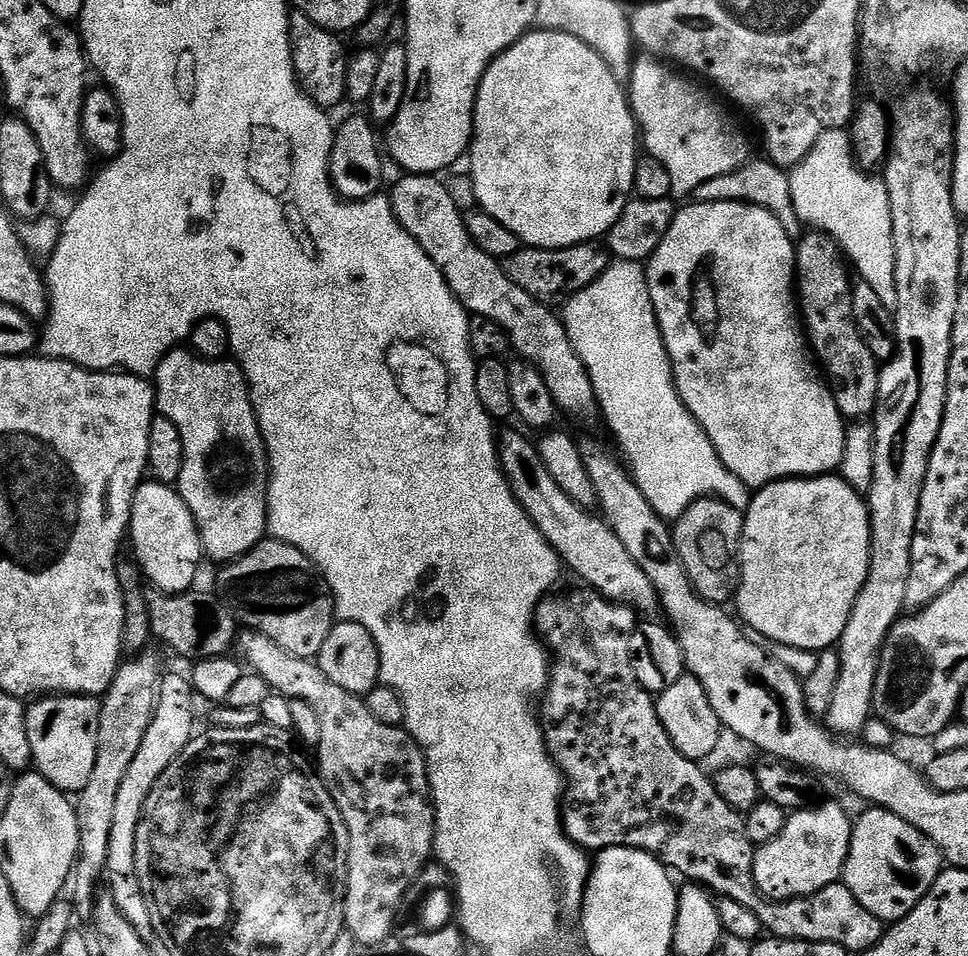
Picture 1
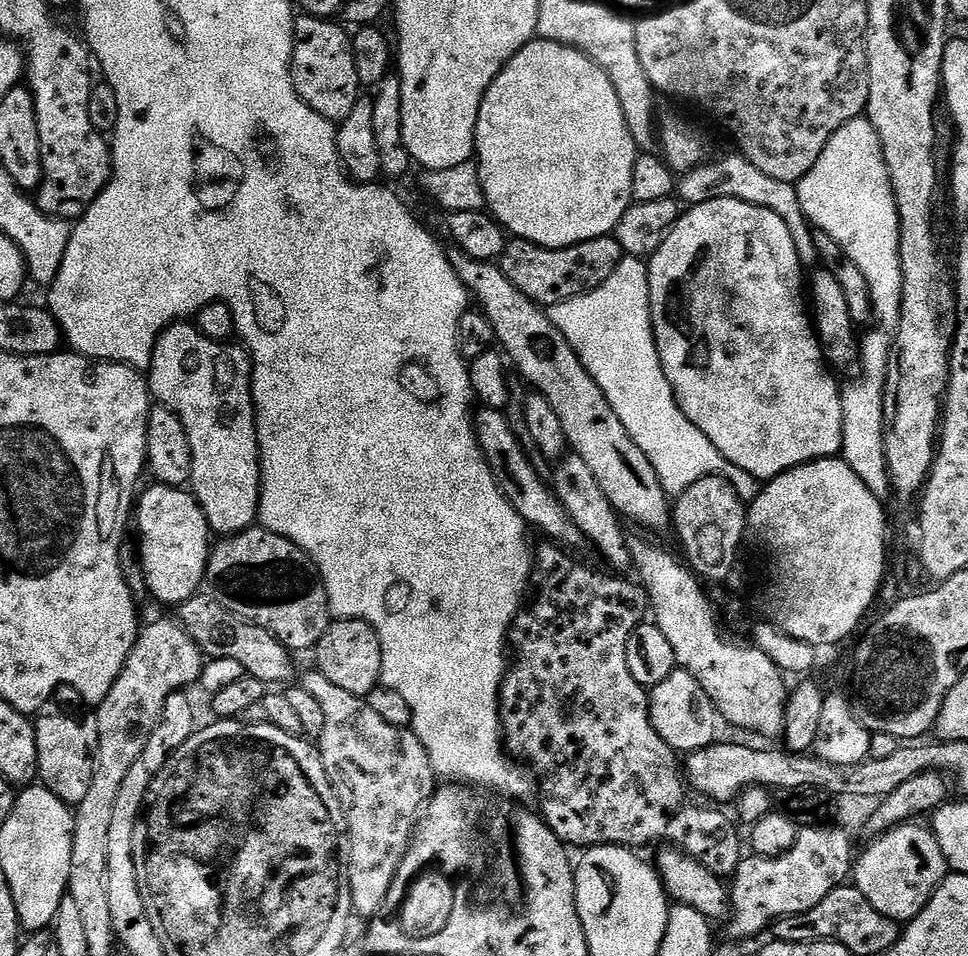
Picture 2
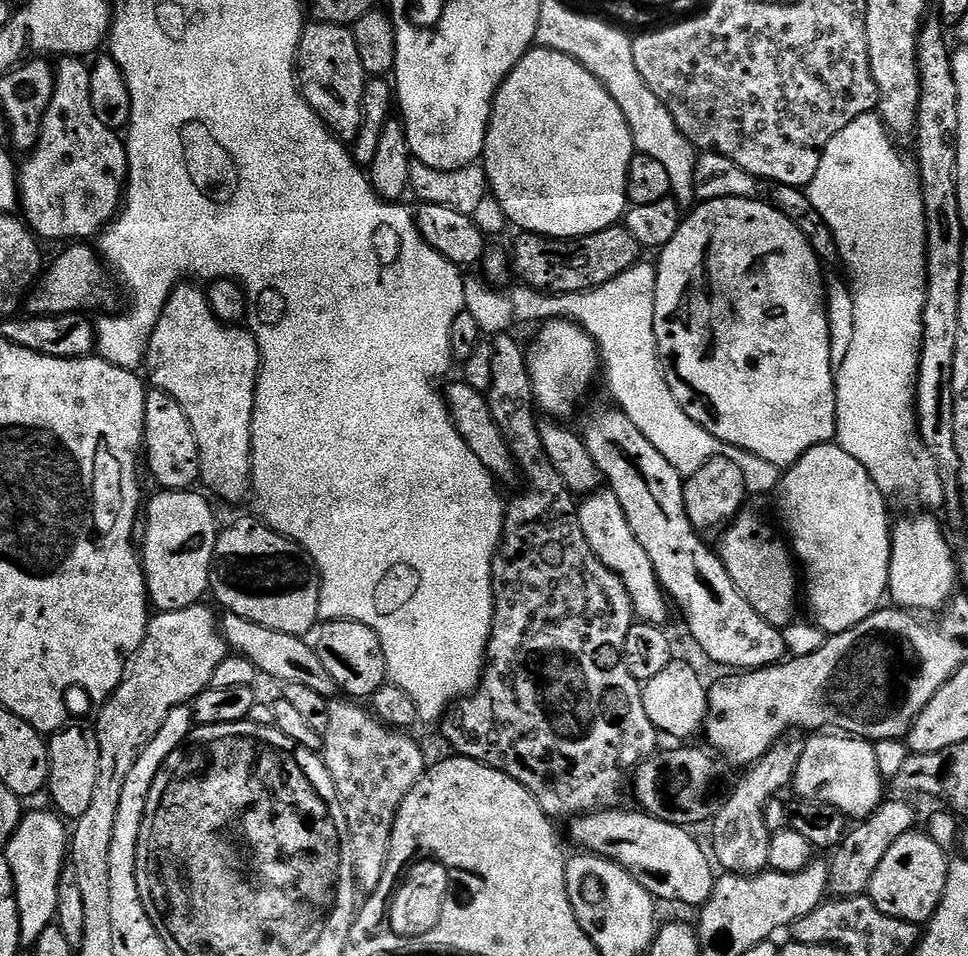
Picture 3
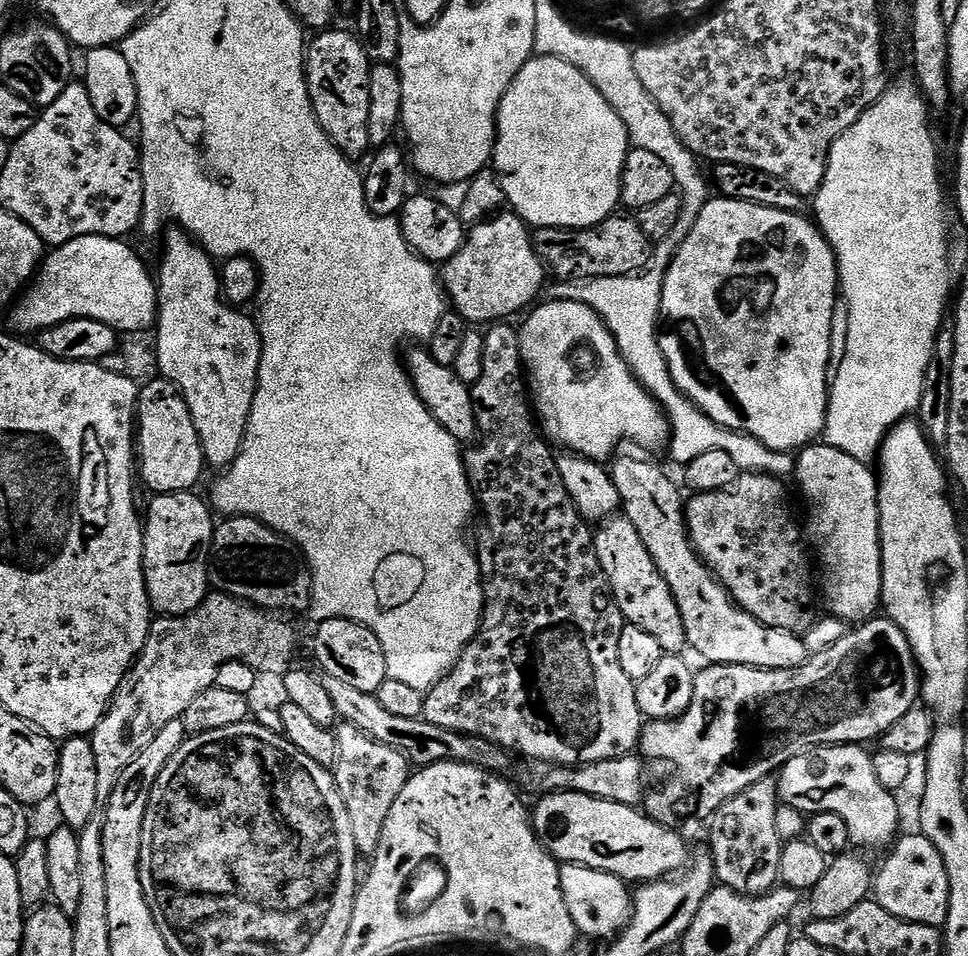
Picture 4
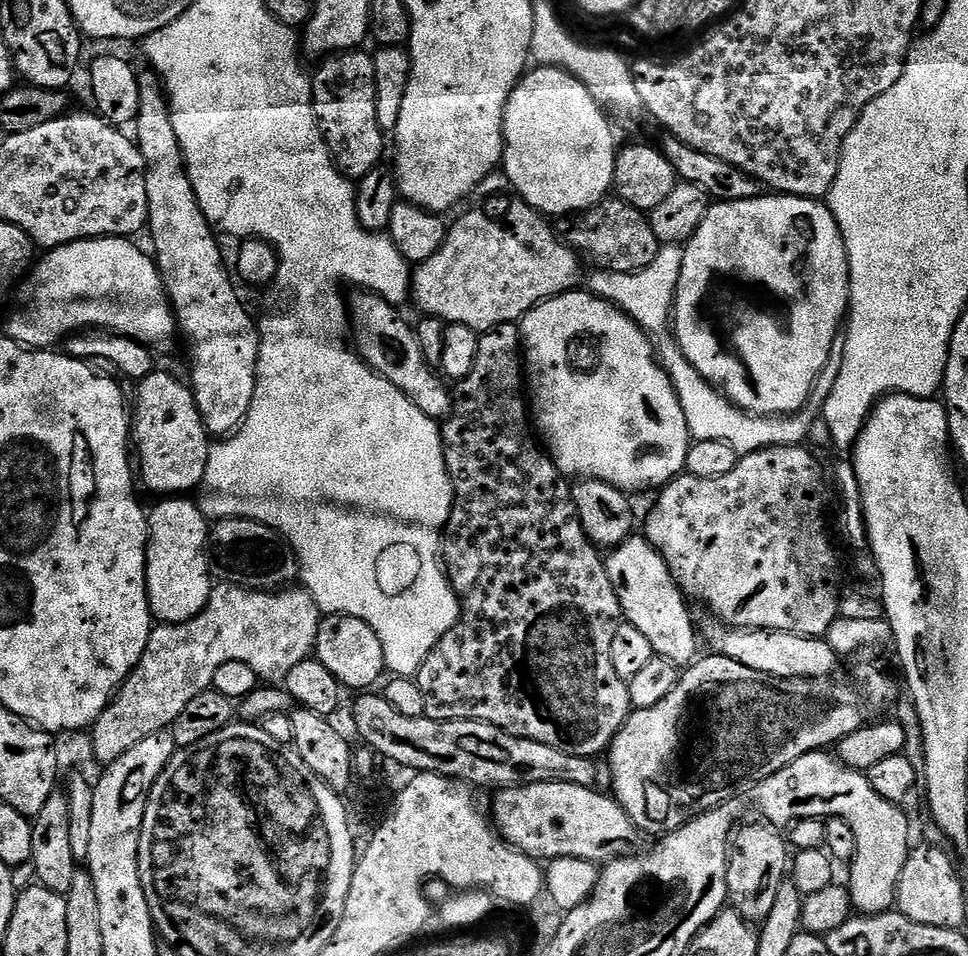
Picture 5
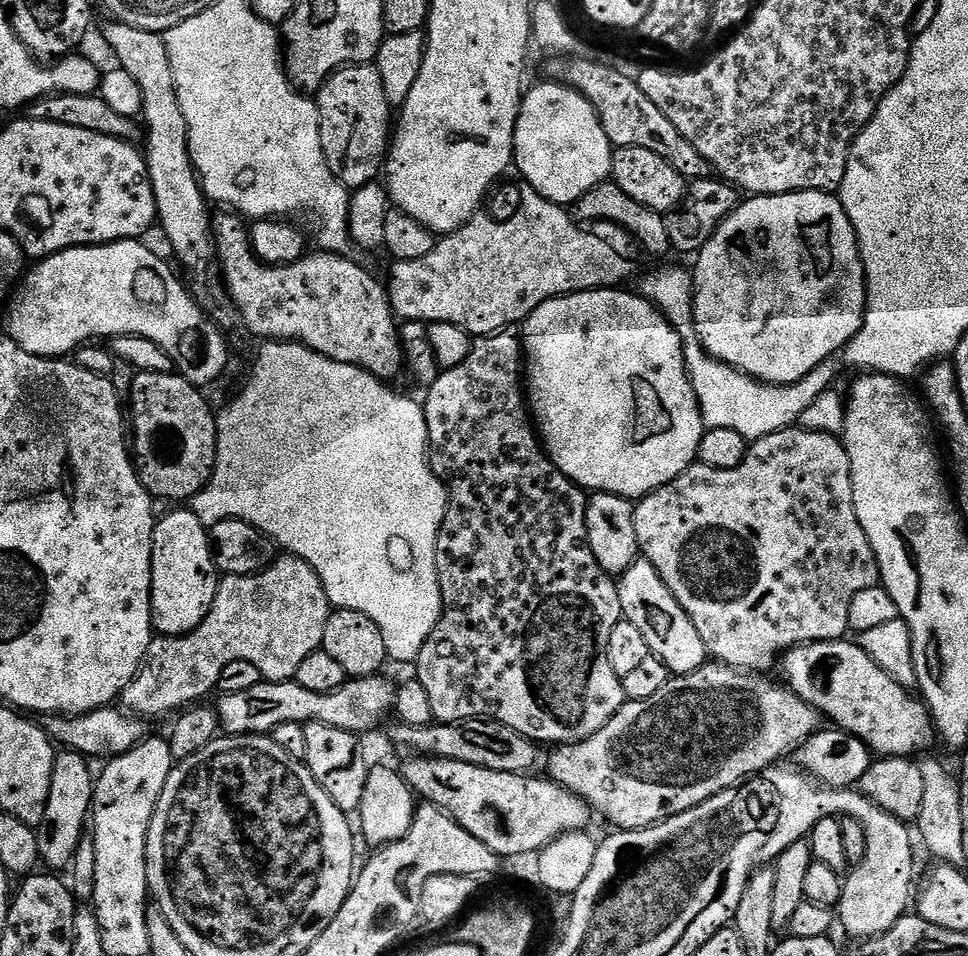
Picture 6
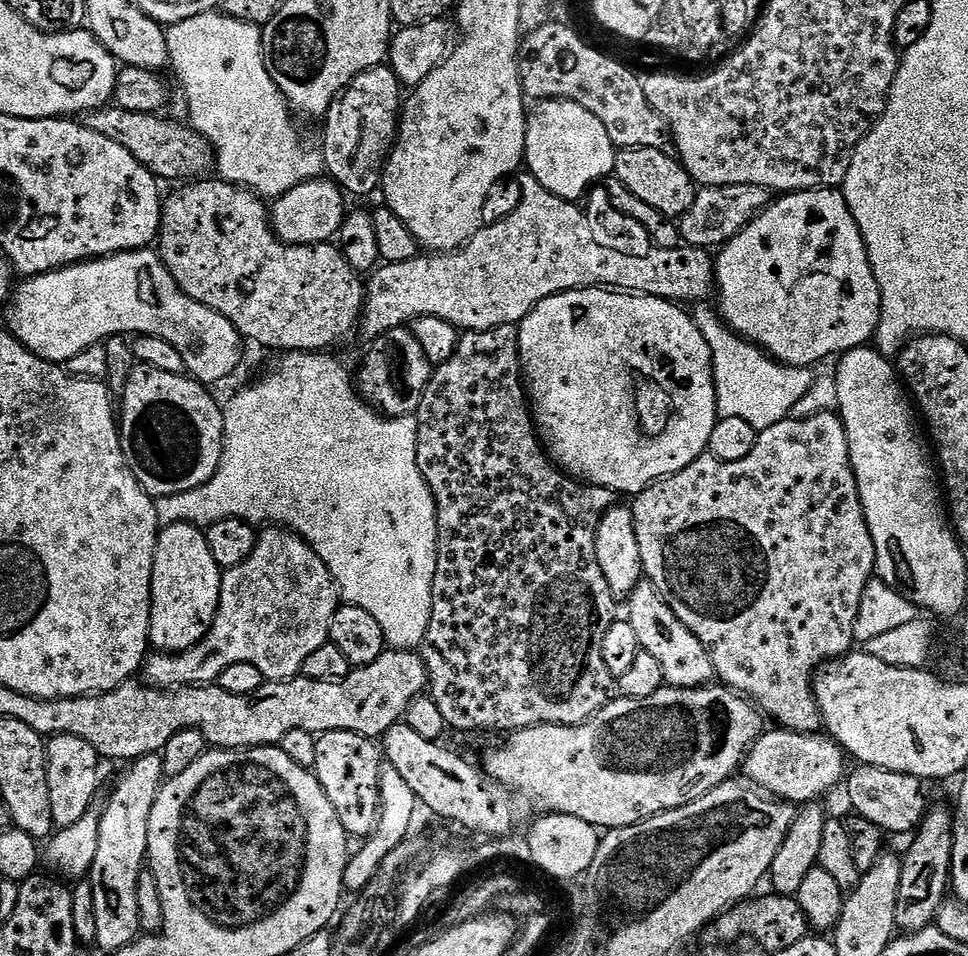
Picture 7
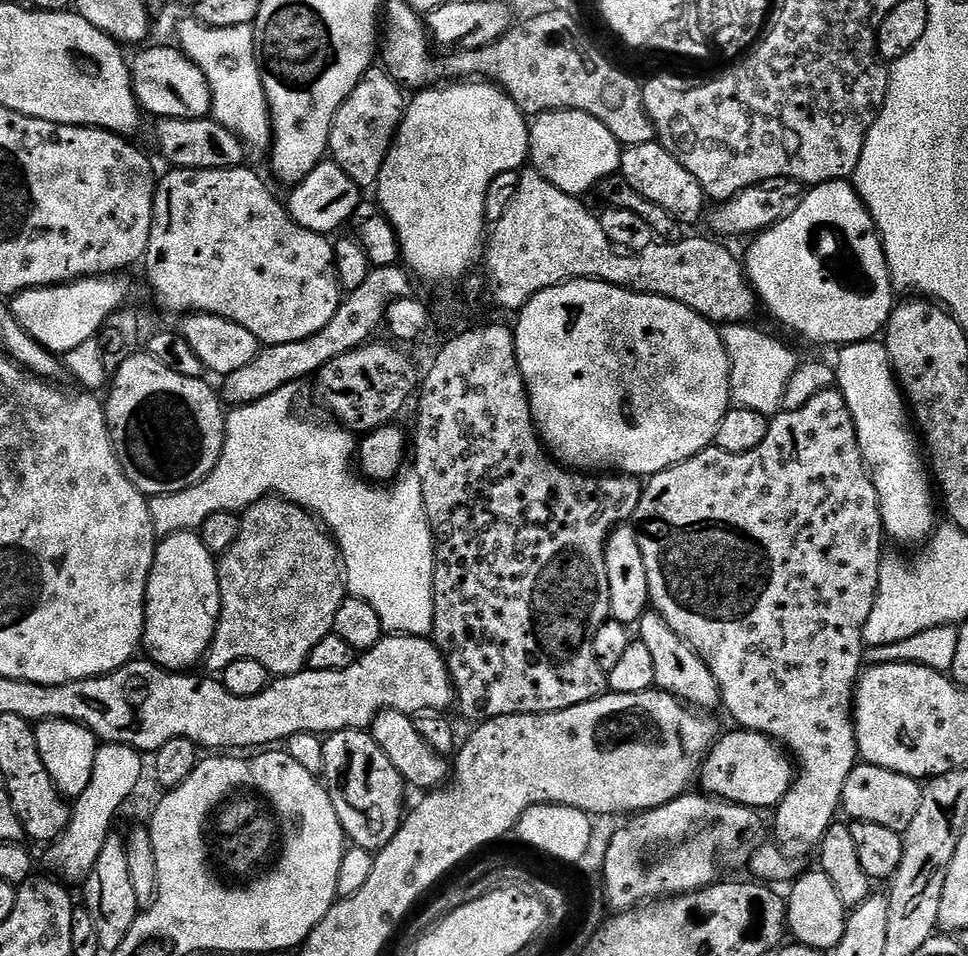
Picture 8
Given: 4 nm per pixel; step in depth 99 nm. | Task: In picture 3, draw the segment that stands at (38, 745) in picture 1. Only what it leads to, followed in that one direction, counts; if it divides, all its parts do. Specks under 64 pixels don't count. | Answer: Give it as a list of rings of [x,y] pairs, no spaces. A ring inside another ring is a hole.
[[[65,726],[58,732],[51,733],[48,740],[48,757],[50,770],[48,771],[47,795],[52,795],[51,807],[65,821],[74,822],[86,814],[90,801],[94,799],[94,786],[98,782],[98,738],[95,727],[72,728]]]

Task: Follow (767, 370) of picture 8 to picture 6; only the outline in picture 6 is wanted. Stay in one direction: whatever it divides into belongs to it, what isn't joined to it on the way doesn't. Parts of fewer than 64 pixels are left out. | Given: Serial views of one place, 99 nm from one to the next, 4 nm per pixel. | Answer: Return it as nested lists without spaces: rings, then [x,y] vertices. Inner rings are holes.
[[[660,268],[657,272],[652,272],[638,287],[639,295],[645,300],[655,304],[660,309],[660,313],[668,319],[670,326],[676,328],[676,333],[682,338],[684,347],[684,361],[688,367],[688,377],[692,383],[694,394],[700,403],[700,413],[708,428],[721,428],[742,434],[745,440],[755,442],[764,436],[769,436],[775,432],[781,432],[784,428],[791,428],[799,421],[803,411],[807,409],[818,398],[818,394],[829,391],[836,380],[835,363],[832,360],[824,360],[806,378],[802,378],[793,384],[763,384],[760,380],[753,380],[744,372],[732,368],[729,364],[724,364],[721,360],[713,358],[702,346],[702,342],[696,333],[696,305],[694,303],[694,276],[691,271],[684,268]]]

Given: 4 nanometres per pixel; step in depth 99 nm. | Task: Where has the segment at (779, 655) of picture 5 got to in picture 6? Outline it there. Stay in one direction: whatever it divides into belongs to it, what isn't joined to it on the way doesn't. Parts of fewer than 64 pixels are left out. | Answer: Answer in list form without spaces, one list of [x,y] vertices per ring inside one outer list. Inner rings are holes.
[[[848,638],[823,640],[817,644],[797,644],[795,648],[788,649],[782,656],[785,676],[783,679],[787,687],[794,694],[798,694],[802,702],[820,713],[825,721],[831,722],[843,732],[857,736],[877,757],[915,757],[915,752],[930,747],[932,739],[935,741],[938,736],[923,699],[917,698],[909,689],[898,686],[898,682],[894,682],[894,678],[890,678],[886,670],[879,668],[870,658],[870,654],[860,648],[859,643],[852,641],[851,644],[850,641]]]

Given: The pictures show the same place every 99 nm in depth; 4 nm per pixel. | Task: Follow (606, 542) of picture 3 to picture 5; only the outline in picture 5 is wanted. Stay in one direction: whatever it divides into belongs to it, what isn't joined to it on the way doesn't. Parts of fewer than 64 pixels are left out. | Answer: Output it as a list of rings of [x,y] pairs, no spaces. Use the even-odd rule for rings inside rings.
[[[629,538],[607,553],[606,563],[623,619],[642,630],[655,655],[670,658],[670,662],[681,666],[693,663],[701,651],[702,640],[688,613],[689,601],[676,585],[659,550],[643,538]]]

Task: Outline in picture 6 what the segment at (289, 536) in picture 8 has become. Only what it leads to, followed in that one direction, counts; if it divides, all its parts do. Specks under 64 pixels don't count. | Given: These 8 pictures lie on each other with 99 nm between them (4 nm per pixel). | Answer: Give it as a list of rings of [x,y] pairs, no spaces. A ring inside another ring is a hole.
[[[280,554],[268,567],[253,576],[225,575],[216,585],[214,606],[210,614],[193,632],[185,636],[157,635],[146,650],[144,665],[122,693],[123,707],[140,718],[164,716],[195,705],[207,692],[217,691],[216,683],[222,678],[222,670],[230,662],[250,662],[258,666],[261,677],[268,682],[288,682],[293,679],[302,666],[306,654],[317,651],[324,643],[324,631],[328,621],[330,605],[326,590],[318,574],[302,558],[291,554]]]

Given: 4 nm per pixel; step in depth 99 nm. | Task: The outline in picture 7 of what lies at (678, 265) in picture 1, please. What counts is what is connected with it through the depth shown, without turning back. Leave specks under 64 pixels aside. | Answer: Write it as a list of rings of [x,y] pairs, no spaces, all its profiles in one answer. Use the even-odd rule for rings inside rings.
[[[818,188],[815,190],[797,190],[791,194],[784,194],[775,202],[768,205],[759,216],[756,216],[744,227],[739,234],[727,244],[723,245],[715,253],[716,283],[718,296],[720,292],[720,308],[718,315],[737,336],[755,344],[757,348],[763,348],[773,360],[779,360],[782,364],[796,364],[796,312],[804,316],[804,360],[808,366],[815,365],[815,360],[824,360],[827,356],[835,357],[843,354],[851,348],[865,347],[875,337],[876,327],[880,324],[880,291],[878,280],[874,278],[874,270],[870,266],[870,258],[866,254],[866,242],[858,230],[858,222],[854,222],[854,214],[850,214],[850,206],[846,202],[843,191],[830,188]],[[780,200],[780,201],[779,201]],[[800,284],[808,291],[808,296],[800,292]],[[800,292],[800,293],[799,293]],[[797,295],[797,296],[796,296]],[[796,300],[800,305],[796,308]],[[836,352],[836,353],[835,353]]]

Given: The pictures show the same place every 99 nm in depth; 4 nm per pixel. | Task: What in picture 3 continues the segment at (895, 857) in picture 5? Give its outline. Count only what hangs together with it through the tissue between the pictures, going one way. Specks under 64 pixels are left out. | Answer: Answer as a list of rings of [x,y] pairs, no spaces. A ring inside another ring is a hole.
[[[812,734],[805,739],[802,758],[791,787],[801,800],[822,802],[842,810],[849,818],[863,818],[876,811],[886,799],[886,780],[874,759],[875,743],[847,734]]]

